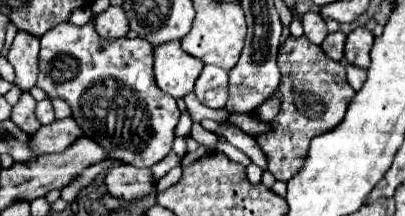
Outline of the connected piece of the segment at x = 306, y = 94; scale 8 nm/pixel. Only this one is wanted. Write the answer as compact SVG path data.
M289 37L279 49L279 67L281 67L281 87L277 97L281 99L281 113L271 121L273 129L257 135L257 143L267 155L269 171L279 181L289 181L305 165L305 155L309 141L317 135L323 135L331 127L337 127L347 111L353 95L341 95L341 83L345 81L345 67L339 61L329 59L319 45L309 43L305 37Z

